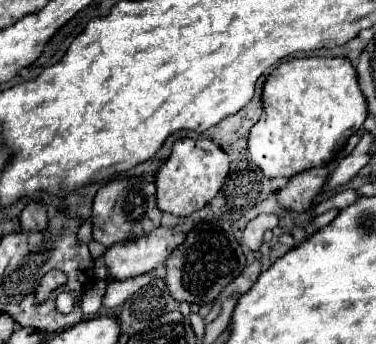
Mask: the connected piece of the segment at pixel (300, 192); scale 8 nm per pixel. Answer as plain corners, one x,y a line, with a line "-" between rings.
320,167
290,177
290,181
276,191
278,205
292,211
308,211
312,207
312,199
320,193
326,179
328,179
328,167

